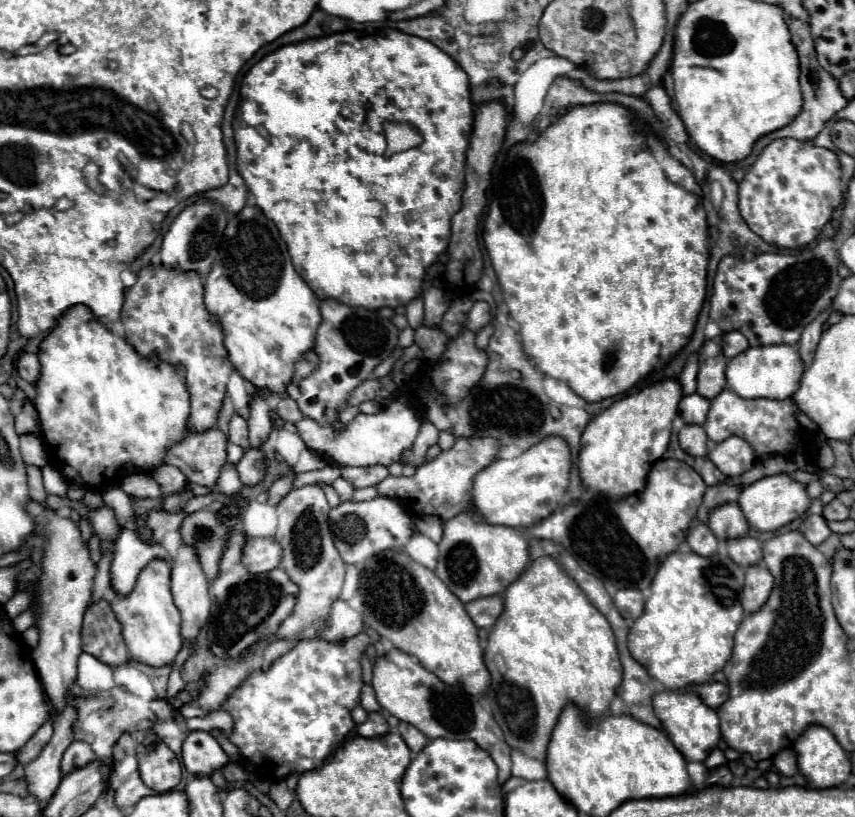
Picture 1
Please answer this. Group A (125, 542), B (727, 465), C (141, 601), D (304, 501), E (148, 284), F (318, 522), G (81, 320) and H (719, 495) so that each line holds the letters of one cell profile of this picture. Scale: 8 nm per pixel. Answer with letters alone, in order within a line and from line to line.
A
B
C
D F
E
G
H

